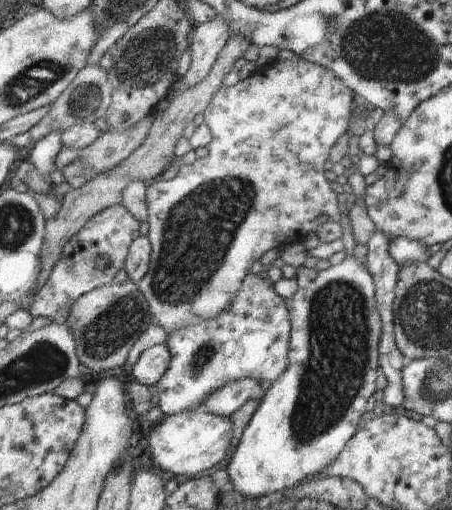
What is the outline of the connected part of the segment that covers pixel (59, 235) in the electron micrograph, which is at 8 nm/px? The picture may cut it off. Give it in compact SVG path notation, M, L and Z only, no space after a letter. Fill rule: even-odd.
M242 36L231 37L227 44L221 49L217 56L213 68L201 83L180 92L177 86L174 88L175 96L171 104L162 112L162 116L154 117L154 121L149 129L147 138L140 144L137 150L134 150L121 164L115 168L97 173L89 182L86 182L81 188L70 188L64 197L63 204L55 216L46 220L44 229L44 247L40 252L41 268L36 280L35 291L38 291L49 278L50 272L53 270L55 263L61 256L65 244L76 235L83 225L97 213L109 207L114 207L122 202L122 192L125 187L133 181L151 182L155 180L159 174L163 174L168 167L174 163L174 146L182 137L185 126L191 122L195 116L201 114L213 98L213 95L223 86L225 77L235 60L243 57L243 52L247 50L250 42Z

